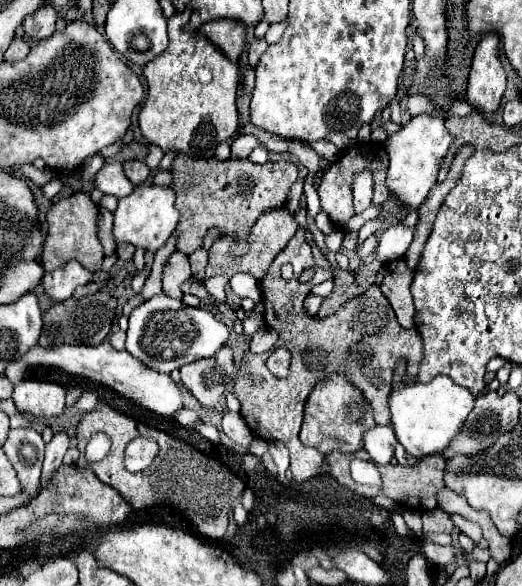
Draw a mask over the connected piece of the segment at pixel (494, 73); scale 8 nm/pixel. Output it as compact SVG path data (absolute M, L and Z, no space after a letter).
M488 32L476 46L466 96L480 112L494 112L500 106L504 88L506 72L500 58L500 38L496 32Z

